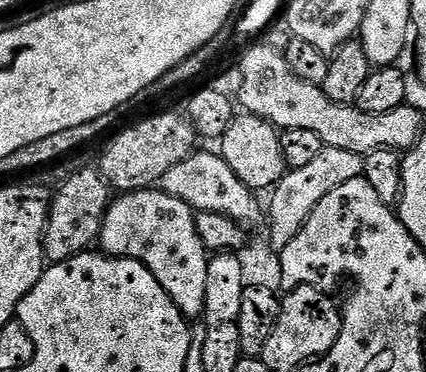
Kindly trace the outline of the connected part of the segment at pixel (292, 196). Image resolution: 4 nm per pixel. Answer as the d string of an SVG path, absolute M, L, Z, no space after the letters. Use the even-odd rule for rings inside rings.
M324 146L321 154L317 155L308 166L288 170L282 180L272 188L269 195L271 199L269 203L267 202L267 224L269 223L267 242L270 247L277 252L284 250L325 195L349 179L362 176L362 173L363 157L360 154L327 146Z

